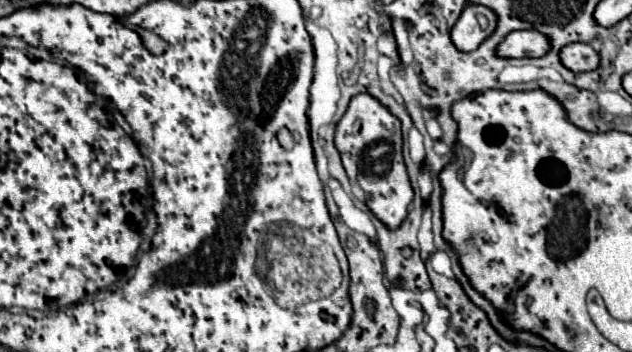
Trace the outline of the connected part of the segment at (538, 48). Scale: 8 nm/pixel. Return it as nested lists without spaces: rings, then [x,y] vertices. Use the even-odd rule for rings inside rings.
[[[512,31],[500,45],[498,55],[502,57],[542,57],[550,51],[550,39],[540,31]]]

